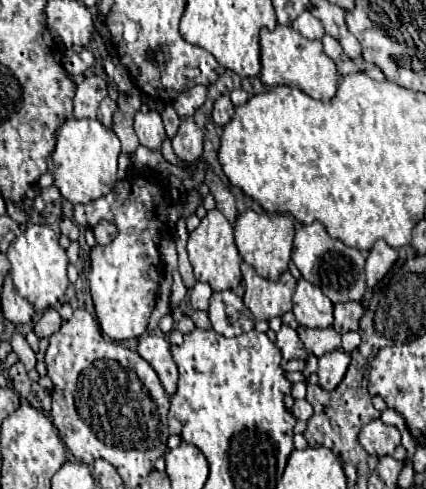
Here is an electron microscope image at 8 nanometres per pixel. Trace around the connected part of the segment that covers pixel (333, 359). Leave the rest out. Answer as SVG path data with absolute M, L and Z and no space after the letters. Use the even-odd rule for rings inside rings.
M337 349L337 351L323 355L323 359L319 359L319 371L317 371L319 385L325 391L333 391L341 383L341 379L345 377L349 361L351 361L351 357L343 349Z

